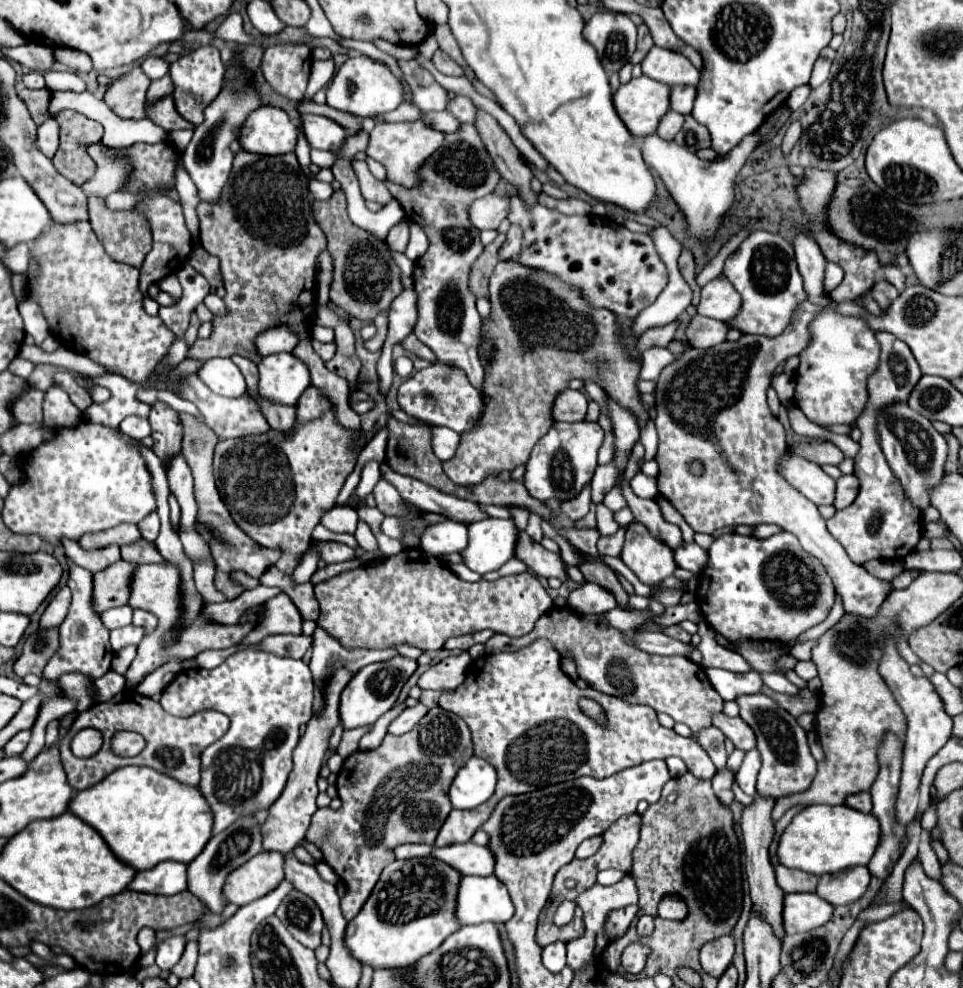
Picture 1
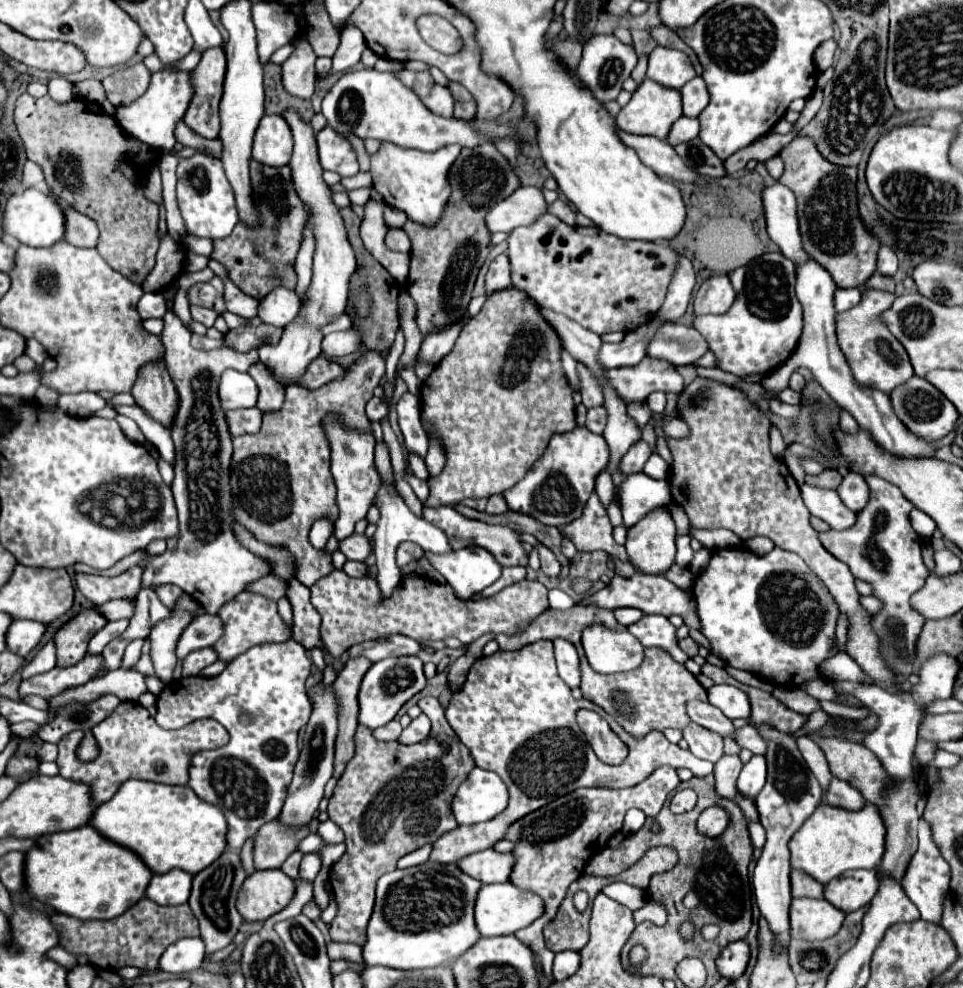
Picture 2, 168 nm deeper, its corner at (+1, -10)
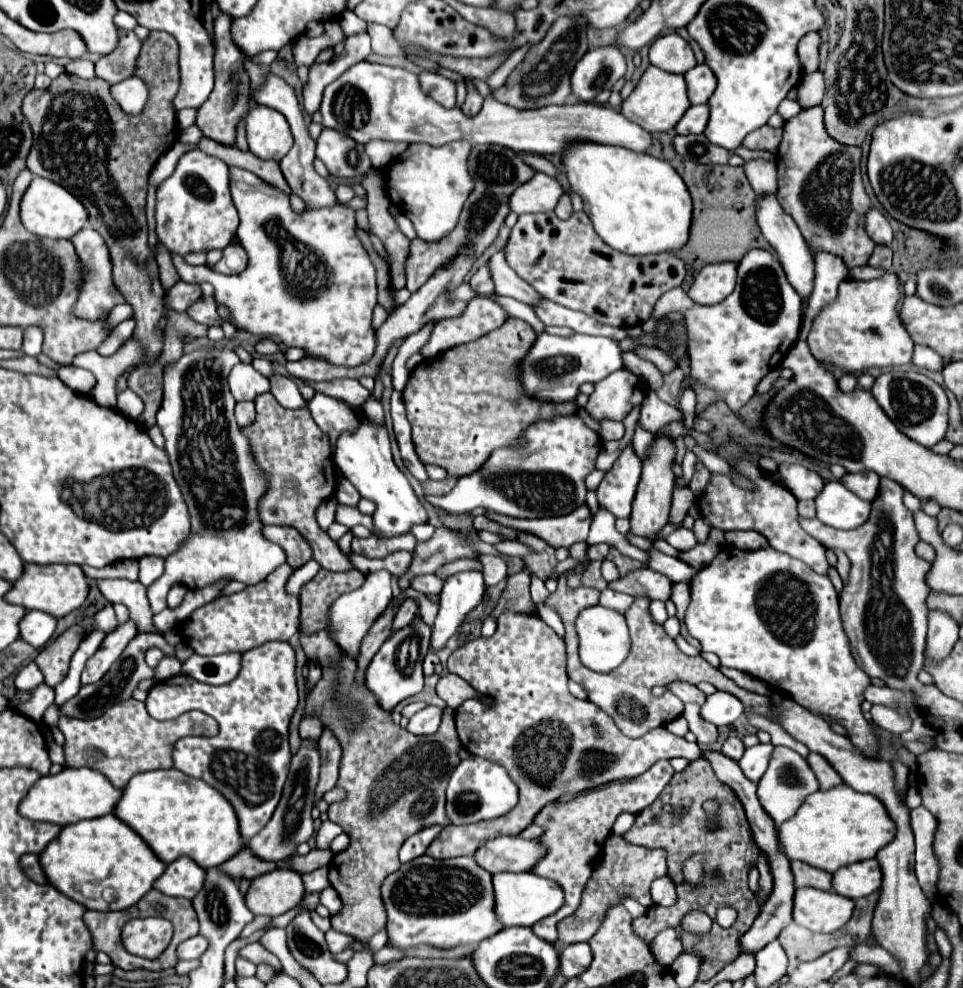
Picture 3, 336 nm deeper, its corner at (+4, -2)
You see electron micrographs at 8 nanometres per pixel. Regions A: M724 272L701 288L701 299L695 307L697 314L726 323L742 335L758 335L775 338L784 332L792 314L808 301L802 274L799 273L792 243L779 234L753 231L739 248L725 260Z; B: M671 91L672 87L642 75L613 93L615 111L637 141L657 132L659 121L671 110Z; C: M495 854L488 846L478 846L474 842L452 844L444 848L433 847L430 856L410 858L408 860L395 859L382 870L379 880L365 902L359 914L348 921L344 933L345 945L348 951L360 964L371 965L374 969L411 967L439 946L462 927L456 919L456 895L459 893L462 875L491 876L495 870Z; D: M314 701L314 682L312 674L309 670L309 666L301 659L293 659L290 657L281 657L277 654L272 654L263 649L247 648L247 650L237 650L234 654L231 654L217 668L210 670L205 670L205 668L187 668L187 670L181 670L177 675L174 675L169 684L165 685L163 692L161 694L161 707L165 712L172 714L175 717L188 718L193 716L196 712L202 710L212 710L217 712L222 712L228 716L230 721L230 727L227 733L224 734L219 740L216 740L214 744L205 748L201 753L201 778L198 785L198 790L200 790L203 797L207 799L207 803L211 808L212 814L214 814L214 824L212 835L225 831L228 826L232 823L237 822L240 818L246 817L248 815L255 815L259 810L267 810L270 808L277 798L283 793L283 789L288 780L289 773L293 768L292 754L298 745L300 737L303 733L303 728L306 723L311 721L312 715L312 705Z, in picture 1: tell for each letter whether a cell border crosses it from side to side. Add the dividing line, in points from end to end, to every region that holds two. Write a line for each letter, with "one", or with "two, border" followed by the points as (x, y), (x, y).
A: two, border (724, 272), (724, 275), (741, 297), (738, 312), (725, 322)
B: one
C: two, border (430, 856), (444, 861), (461, 875)
D: one

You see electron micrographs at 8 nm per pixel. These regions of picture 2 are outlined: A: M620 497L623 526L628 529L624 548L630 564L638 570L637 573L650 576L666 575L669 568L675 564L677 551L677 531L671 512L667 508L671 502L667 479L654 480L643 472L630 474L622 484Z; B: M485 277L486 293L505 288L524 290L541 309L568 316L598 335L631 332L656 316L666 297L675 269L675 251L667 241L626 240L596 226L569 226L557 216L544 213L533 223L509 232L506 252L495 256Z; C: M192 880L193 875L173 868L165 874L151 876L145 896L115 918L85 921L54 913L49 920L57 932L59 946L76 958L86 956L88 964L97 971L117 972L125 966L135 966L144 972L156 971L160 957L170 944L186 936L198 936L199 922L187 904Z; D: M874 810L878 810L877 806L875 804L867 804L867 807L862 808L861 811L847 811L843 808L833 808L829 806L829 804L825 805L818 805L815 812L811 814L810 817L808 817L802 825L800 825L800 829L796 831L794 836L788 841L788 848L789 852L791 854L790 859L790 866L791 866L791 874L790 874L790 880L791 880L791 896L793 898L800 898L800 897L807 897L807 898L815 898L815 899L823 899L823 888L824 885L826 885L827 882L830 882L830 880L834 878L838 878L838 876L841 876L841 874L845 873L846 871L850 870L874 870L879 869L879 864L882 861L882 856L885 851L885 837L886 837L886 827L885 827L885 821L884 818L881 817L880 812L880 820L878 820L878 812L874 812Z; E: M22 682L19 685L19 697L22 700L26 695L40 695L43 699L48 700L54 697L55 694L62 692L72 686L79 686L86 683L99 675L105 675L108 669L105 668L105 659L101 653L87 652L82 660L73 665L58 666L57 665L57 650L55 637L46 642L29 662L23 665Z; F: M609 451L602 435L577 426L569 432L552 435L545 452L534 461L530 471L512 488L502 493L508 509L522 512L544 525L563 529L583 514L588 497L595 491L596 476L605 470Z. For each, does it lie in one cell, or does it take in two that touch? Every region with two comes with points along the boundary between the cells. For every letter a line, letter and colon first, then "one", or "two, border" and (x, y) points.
A: two, border (666, 506), (657, 507), (627, 528)
B: two, border (506, 252), (509, 259), (512, 286)
C: two, border (145, 896), (162, 905), (186, 903)
D: two, border (791, 869), (801, 869), (823, 885)
E: two, border (57, 665), (47, 671), (22, 679)
F: one

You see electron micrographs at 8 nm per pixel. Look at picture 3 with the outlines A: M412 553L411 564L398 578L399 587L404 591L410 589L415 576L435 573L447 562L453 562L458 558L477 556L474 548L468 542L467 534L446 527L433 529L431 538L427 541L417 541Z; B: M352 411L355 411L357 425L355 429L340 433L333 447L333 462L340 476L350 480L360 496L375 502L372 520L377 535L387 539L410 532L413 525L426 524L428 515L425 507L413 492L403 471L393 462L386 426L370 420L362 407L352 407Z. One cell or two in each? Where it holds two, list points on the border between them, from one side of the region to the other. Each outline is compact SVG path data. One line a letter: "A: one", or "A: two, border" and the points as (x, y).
A: one
B: one

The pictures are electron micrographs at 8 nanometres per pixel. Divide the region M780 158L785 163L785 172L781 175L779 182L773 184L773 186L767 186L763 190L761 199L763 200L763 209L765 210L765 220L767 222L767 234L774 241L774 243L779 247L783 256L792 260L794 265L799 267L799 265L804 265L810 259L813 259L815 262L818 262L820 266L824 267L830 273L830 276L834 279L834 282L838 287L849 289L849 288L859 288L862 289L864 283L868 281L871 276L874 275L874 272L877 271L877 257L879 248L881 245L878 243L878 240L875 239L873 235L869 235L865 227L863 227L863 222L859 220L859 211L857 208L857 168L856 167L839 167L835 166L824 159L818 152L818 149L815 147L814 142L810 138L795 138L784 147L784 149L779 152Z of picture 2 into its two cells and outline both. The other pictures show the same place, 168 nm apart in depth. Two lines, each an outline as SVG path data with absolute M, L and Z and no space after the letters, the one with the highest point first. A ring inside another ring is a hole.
M795 138L779 152L785 163L785 172L779 183L790 188L797 202L797 215L802 235L804 251L815 262L824 267L838 287L862 289L874 272L877 271L877 257L881 245L873 235L869 235L863 222L859 220L857 208L857 168L835 166L824 159L810 138Z
M777 182L773 184L773 186L767 186L766 189L763 190L761 199L763 200L763 209L765 210L767 234L779 247L779 251L781 251L782 255L792 260L797 267L810 261L811 256L804 251L802 235L800 234L798 223L797 202L790 188Z

